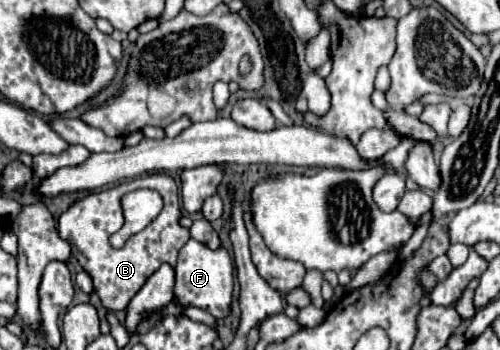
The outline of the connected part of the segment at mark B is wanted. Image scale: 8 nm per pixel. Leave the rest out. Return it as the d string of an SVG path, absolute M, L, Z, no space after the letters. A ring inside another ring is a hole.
M149 174L149 176L133 178L129 182L121 182L119 186L109 188L109 190L101 190L101 192L89 194L83 200L71 204L69 210L61 214L61 218L57 222L57 230L59 230L59 236L65 242L71 244L71 254L77 258L81 268L91 274L93 286L95 286L97 296L101 298L101 304L109 312L119 312L119 310L127 308L131 298L141 290L141 286L147 282L147 278L161 264L167 262L169 266L175 266L179 248L191 238L189 230L179 224L179 218L181 218L179 190L177 190L173 178L167 176L167 174ZM137 188L153 188L153 190L157 190L163 196L165 206L163 206L161 214L147 228L143 228L141 232L129 236L129 240L125 242L123 248L119 248L119 250L111 248L109 246L109 236L115 230L107 232L109 226L105 224L105 218L113 216L113 218L119 220L119 224L115 220L113 226L121 226L123 218L121 218L121 212L119 212L121 210L119 200L121 200L123 194L127 194L131 190L137 190ZM107 210L115 210L115 212L107 212Z

